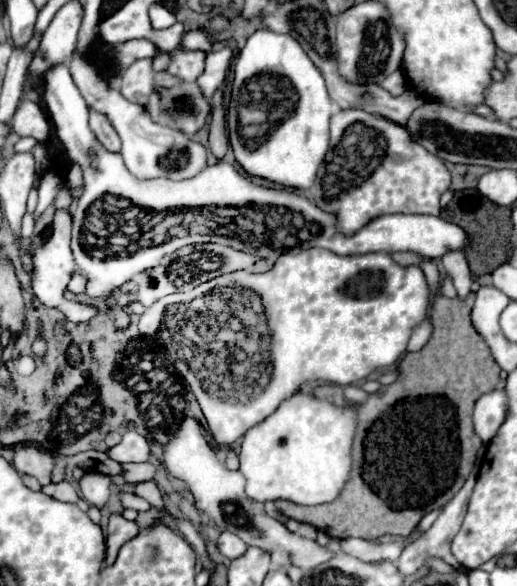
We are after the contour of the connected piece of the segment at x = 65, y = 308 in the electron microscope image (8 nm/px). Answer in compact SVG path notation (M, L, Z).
M56 210L54 220L50 224L50 236L40 240L40 244L34 244L32 250L28 250L28 254L32 258L32 272L30 272L32 292L46 308L58 308L72 322L86 322L86 320L90 320L92 316L98 314L90 306L68 302L62 296L77 269L74 258L72 258L72 252L70 252L70 210Z

